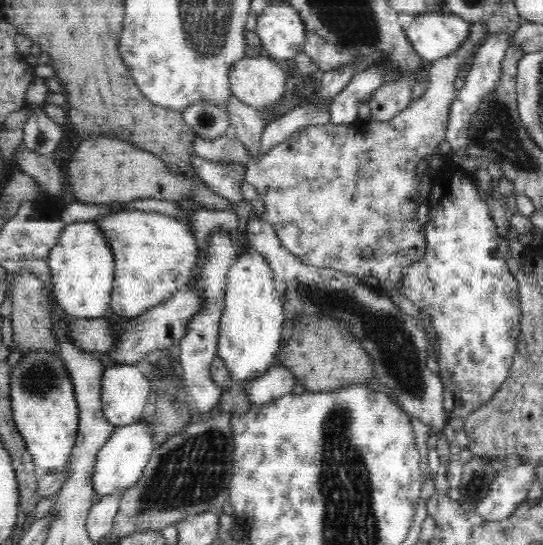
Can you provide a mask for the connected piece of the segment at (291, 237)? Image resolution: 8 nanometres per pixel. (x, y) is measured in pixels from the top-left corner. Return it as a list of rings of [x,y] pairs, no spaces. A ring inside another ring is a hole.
[[[486,21],[472,22],[467,39],[453,53],[449,54],[447,57],[437,59],[437,61],[432,61],[430,64],[427,64],[424,72],[424,74],[428,76],[428,85],[425,94],[418,100],[411,102],[404,111],[399,112],[398,115],[395,115],[390,121],[379,122],[362,117],[351,124],[333,124],[329,122],[325,123],[325,125],[309,125],[307,127],[302,127],[281,143],[273,146],[270,151],[267,151],[267,153],[260,158],[260,161],[252,160],[247,163],[247,171],[245,172],[244,179],[247,183],[257,188],[258,194],[262,196],[264,209],[266,209],[264,218],[275,229],[281,245],[287,251],[299,257],[301,263],[305,265],[327,267],[329,269],[336,269],[336,271],[351,273],[355,277],[358,277],[363,285],[383,291],[393,302],[395,302],[395,305],[397,305],[403,313],[415,319],[420,319],[419,308],[413,305],[406,297],[400,295],[404,269],[416,261],[421,261],[421,258],[425,257],[425,227],[419,225],[416,216],[417,197],[419,197],[417,185],[419,185],[421,175],[417,175],[415,169],[417,169],[417,166],[424,157],[439,154],[437,146],[445,139],[447,125],[449,125],[449,112],[457,93],[455,89],[457,73],[459,73],[459,69],[462,69],[461,66],[463,66],[464,63],[470,62],[473,55],[475,55],[475,51],[477,51],[477,47],[485,41],[487,35]]]

